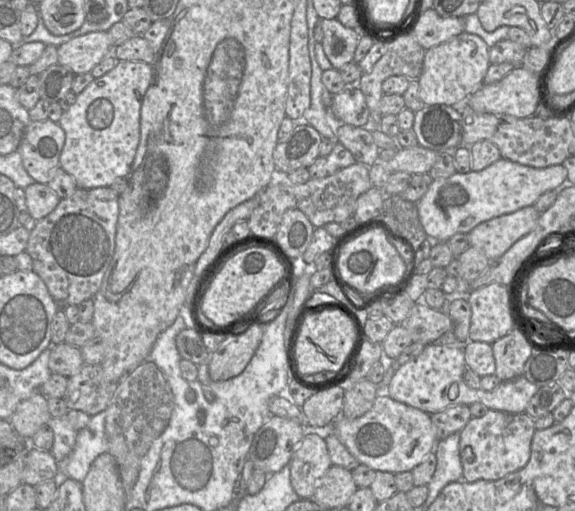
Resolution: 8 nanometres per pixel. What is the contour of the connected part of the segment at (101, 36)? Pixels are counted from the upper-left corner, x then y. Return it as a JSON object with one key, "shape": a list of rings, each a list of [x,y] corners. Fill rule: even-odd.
{"shape":[[[108,31],[89,32],[58,46],[58,63],[75,75],[90,73],[113,48]]]}

